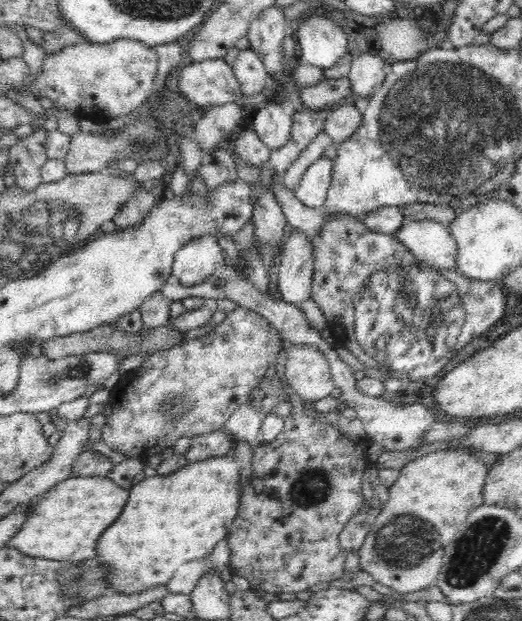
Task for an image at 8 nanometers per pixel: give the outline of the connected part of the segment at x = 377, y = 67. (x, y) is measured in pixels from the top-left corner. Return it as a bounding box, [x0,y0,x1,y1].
[348,54,388,97]

